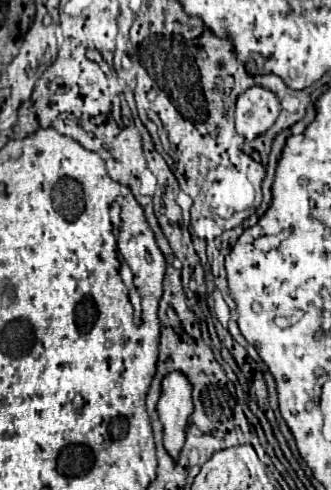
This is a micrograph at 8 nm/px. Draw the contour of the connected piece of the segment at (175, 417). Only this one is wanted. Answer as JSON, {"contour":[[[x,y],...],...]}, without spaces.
{"contour":[[[172,371],[162,379],[162,393],[156,409],[164,425],[164,447],[172,459],[178,459],[184,447],[188,419],[194,413],[192,383],[186,373]]]}

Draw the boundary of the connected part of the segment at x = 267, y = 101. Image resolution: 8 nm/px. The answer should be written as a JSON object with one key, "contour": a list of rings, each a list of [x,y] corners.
{"contour":[[[252,87],[238,97],[236,103],[236,131],[244,139],[252,141],[258,135],[264,135],[274,123],[280,113],[280,103],[274,93]]]}

